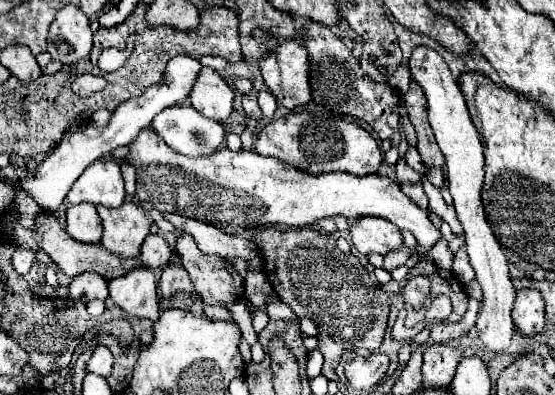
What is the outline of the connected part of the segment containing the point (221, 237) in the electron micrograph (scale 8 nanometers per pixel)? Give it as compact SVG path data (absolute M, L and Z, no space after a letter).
M175 213L163 215L163 217L167 221L171 221L175 225L175 229L189 233L203 253L215 253L215 255L225 257L225 259L241 257L245 261L259 255L259 249L253 245L253 241L245 241L241 237L227 235L227 233L223 233L221 229L217 229L209 223L189 219L189 217L183 217L183 215L175 215Z

